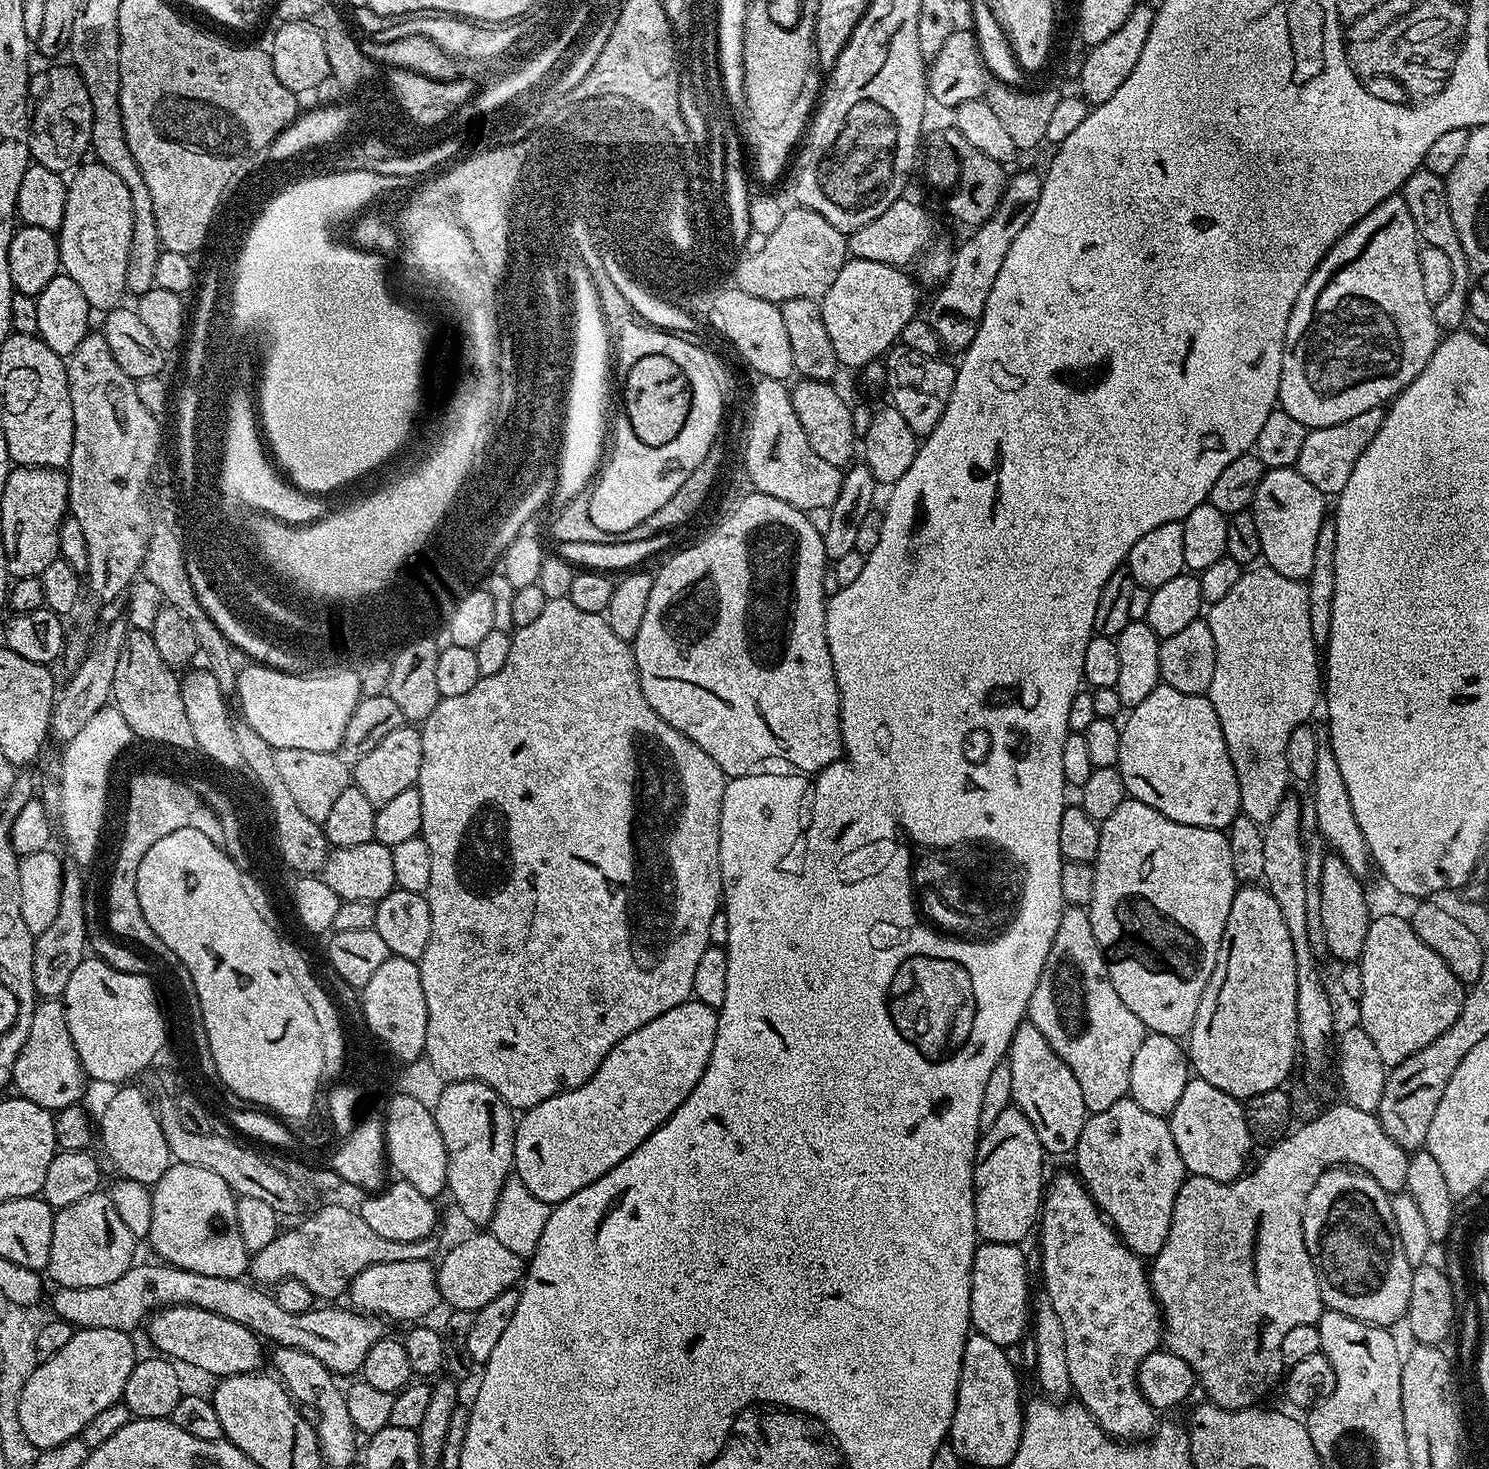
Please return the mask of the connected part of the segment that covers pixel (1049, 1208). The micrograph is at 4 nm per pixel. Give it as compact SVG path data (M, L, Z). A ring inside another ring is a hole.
M1071 1171L1068 1172L1058 1173L1053 1180L1051 1177L1040 1210L1038 1236L1040 1232L1040 1268L1044 1271L1042 1290L1046 1294L1050 1294L1050 1302L1054 1305L1054 1311L1057 1312L1058 1319L1062 1321L1062 1331L1064 1337L1066 1337L1066 1366L1070 1369L1070 1382L1072 1383L1072 1392L1075 1399L1096 1419L1098 1426L1105 1434L1111 1436L1114 1440L1132 1442L1137 1438L1147 1437L1158 1424L1158 1419L1156 1420L1156 1416L1158 1416L1157 1409L1152 1408L1150 1402L1146 1402L1146 1398L1140 1393L1140 1387L1136 1385L1136 1371L1142 1362L1142 1358L1146 1358L1150 1353L1157 1351L1161 1347L1162 1317L1160 1315L1160 1306L1156 1302L1156 1297L1152 1294L1152 1281L1145 1261L1124 1245L1115 1228L1105 1219L1100 1209L1097 1208L1096 1203L1092 1201L1092 1196L1084 1188L1080 1177Z

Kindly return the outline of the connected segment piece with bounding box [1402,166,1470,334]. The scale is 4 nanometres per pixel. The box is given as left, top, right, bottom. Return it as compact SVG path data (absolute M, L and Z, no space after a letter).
M1420 167L1410 178L1406 178L1402 189L1406 207L1410 209L1410 218L1414 218L1416 234L1425 245L1437 248L1448 259L1448 268L1452 271L1452 285L1444 292L1444 297L1433 303L1434 322L1441 333L1447 334L1463 329L1464 319L1468 316L1468 276L1470 269L1468 259L1462 250L1462 242L1458 242L1458 230L1454 230L1454 218L1450 218L1448 205L1448 185L1445 177L1430 174L1430 170Z

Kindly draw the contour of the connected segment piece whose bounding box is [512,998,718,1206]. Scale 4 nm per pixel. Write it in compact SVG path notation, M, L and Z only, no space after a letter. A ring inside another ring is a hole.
M690 998L674 1010L658 1014L654 1022L638 1026L634 1034L626 1034L582 1086L527 1109L516 1126L515 1179L522 1181L534 1198L555 1206L614 1170L622 1158L661 1128L698 1086L714 1050L717 1015L717 1009Z

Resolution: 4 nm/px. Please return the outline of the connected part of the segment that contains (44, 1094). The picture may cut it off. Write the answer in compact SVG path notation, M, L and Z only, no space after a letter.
M44 998L37 1003L30 1022L30 1034L26 1034L26 1042L14 1062L12 1084L23 1099L49 1110L83 1101L86 1073L66 1026L63 999Z

